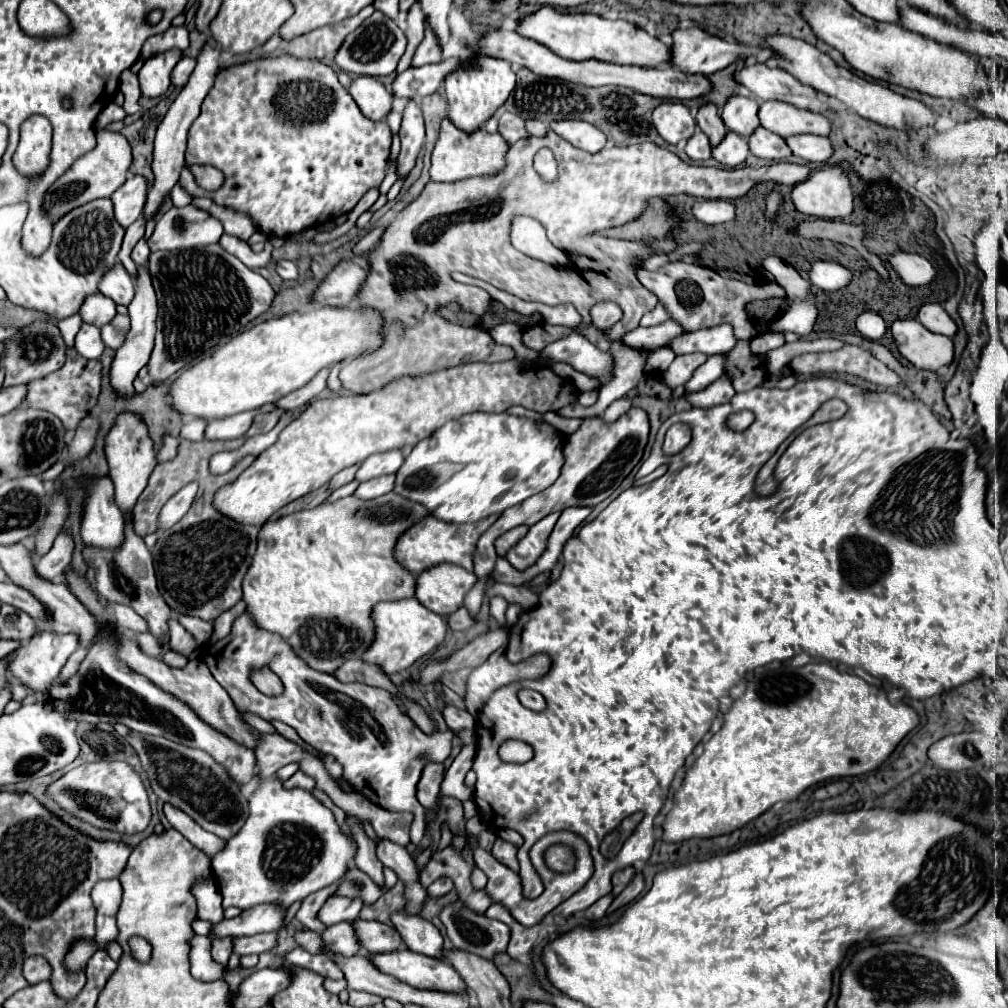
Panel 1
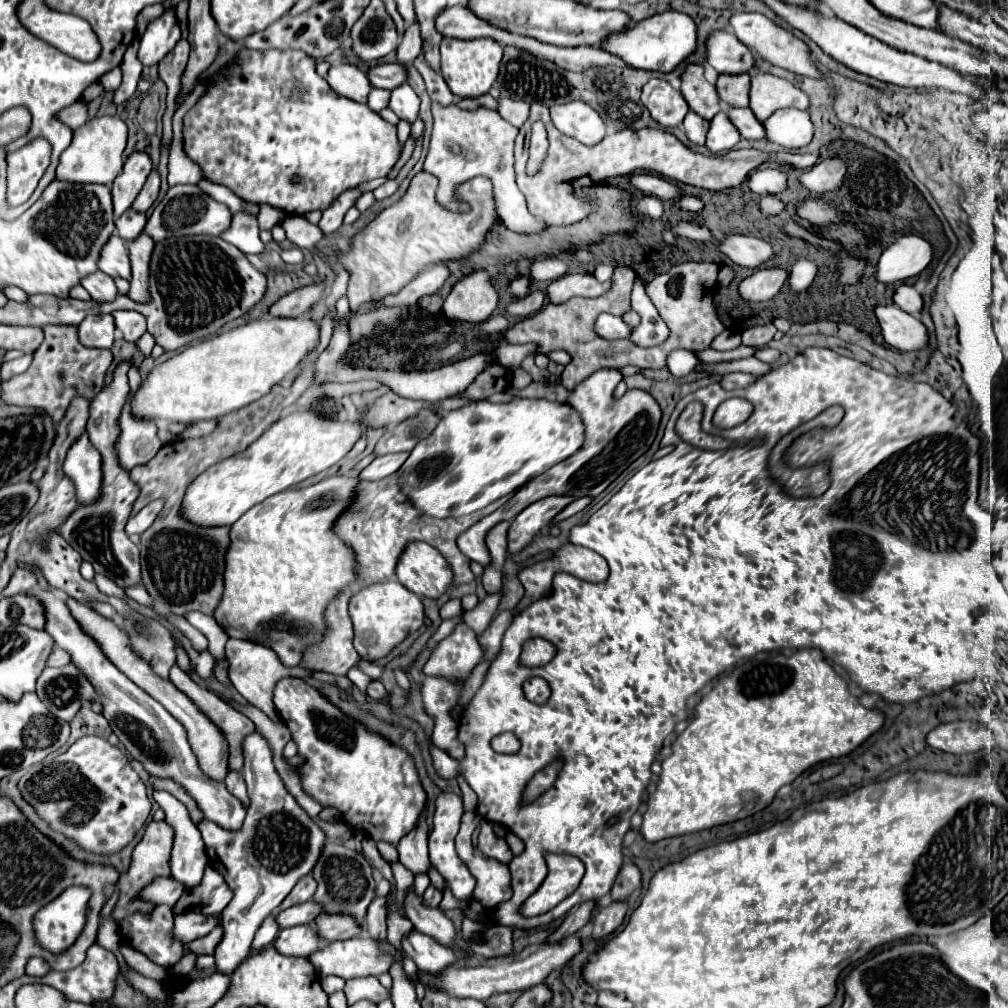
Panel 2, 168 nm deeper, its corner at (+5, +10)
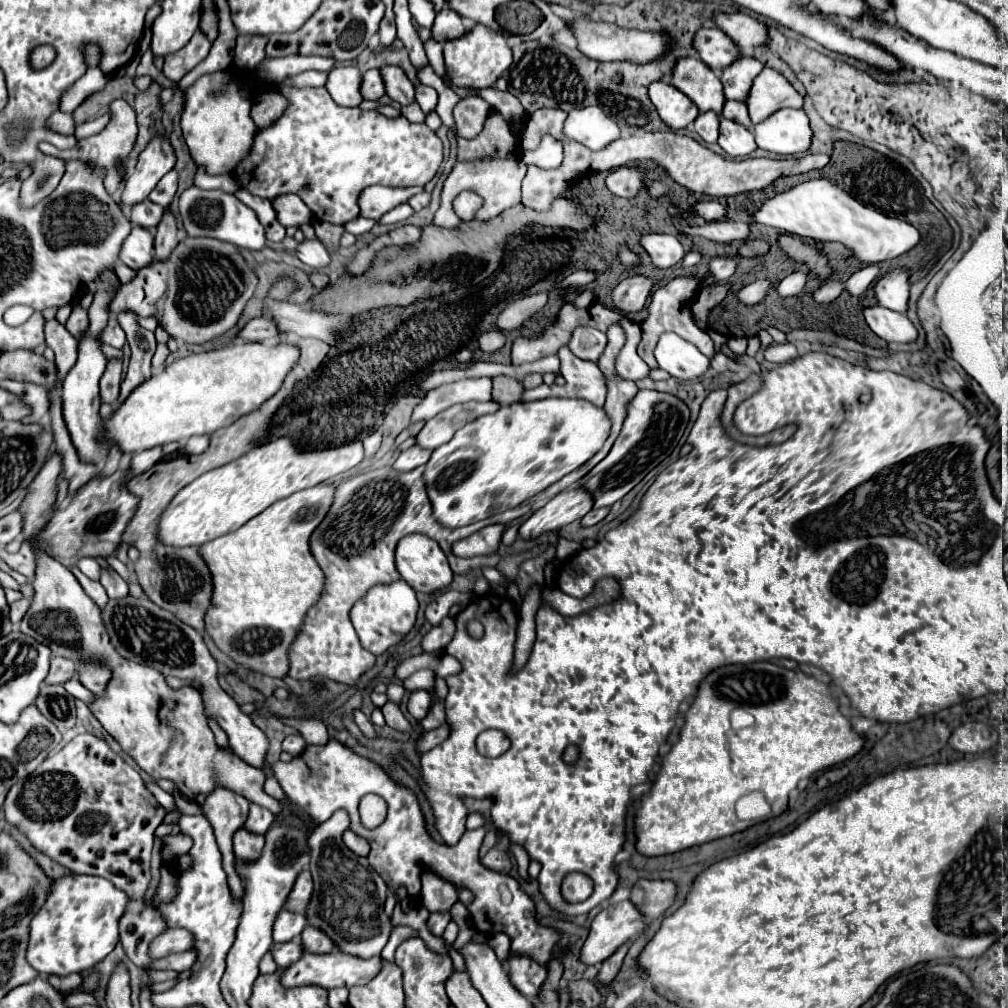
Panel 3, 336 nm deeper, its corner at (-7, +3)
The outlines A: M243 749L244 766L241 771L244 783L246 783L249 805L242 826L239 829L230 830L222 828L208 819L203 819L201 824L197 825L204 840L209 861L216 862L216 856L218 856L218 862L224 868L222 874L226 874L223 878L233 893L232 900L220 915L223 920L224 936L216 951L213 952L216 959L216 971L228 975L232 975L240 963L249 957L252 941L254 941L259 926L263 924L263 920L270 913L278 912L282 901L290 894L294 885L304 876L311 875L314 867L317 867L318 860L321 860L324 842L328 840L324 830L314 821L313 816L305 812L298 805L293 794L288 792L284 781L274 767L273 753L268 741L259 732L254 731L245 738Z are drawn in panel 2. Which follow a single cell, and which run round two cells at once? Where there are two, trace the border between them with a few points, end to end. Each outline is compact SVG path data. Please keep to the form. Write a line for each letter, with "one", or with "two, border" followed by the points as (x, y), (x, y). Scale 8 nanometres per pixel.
A: one

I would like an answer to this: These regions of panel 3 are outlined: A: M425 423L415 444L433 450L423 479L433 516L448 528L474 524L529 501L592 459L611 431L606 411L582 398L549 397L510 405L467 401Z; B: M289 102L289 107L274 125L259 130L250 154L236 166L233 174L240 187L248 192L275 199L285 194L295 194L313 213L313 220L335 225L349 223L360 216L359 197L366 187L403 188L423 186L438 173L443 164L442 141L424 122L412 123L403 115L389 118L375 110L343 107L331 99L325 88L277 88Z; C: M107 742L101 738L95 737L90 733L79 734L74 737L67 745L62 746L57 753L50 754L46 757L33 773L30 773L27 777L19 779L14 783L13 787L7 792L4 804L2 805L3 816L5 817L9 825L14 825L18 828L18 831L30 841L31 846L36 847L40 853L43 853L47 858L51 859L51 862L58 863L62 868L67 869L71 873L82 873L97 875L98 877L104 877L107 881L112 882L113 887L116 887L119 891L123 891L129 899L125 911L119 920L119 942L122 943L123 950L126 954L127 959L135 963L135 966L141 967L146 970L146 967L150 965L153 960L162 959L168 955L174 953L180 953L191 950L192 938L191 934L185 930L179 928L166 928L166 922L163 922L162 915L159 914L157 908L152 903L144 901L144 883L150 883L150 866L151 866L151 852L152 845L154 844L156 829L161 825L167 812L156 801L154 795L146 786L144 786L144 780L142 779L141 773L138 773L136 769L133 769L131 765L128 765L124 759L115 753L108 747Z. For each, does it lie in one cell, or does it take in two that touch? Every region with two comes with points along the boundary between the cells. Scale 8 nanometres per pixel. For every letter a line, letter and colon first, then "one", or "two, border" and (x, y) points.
A: two, border (501, 405), (493, 412), (482, 414), (467, 422), (447, 441), (433, 450)
B: one
C: two, border (166, 930), (160, 932), (147, 946), (147, 954), (153, 959)

